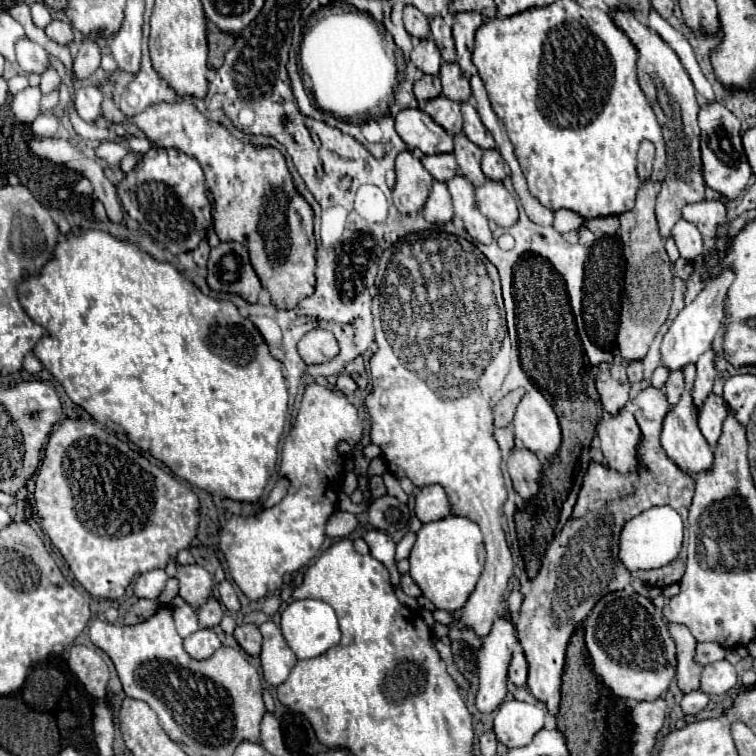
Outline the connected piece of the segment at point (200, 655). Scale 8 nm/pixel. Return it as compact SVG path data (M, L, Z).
M199 629L183 641L183 647L193 659L207 659L221 647L221 641L213 629Z

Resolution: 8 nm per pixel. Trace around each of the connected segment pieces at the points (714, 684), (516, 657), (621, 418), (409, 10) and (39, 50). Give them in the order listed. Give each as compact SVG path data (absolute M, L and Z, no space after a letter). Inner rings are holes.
M721 659L703 667L699 689L707 695L725 695L735 687L735 683L737 683L735 667L727 659Z
M519 645L513 651L513 659L511 659L511 667L509 667L509 681L517 687L527 685L527 661L525 661L523 649Z
M627 405L619 409L617 415L603 415L595 429L607 463L621 473L637 471L637 445L641 431L631 407Z
M413 5L405 7L405 11L403 11L403 23L405 23L405 29L407 29L409 35L413 35L417 39L429 39L431 37L429 19L419 9L415 9Z
M27 37L17 41L15 49L17 49L17 63L23 73L41 75L51 65L51 57L47 55L47 51Z

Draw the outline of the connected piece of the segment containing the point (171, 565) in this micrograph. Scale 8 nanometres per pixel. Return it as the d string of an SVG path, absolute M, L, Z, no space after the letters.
M177 557L165 565L167 577L175 577L179 581L179 597L183 597L191 607L203 605L211 597L213 579L201 565L181 565Z

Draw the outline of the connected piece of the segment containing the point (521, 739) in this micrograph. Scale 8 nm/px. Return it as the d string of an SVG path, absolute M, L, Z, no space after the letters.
M517 699L503 701L495 715L495 735L505 747L529 745L533 735L543 729L545 713L531 703Z

